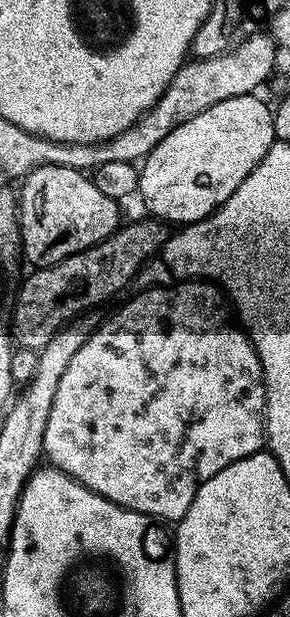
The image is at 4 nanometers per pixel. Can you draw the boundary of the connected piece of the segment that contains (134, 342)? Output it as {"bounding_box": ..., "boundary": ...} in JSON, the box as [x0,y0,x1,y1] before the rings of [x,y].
{"bounding_box":[43,278,266,522],"boundary":[[[193,278],[188,282],[177,282],[174,288],[149,288],[139,293],[134,300],[127,301],[106,324],[104,321],[96,332],[90,334],[87,342],[75,350],[75,358],[67,362],[67,370],[63,370],[59,378],[59,390],[55,390],[55,402],[51,402],[47,430],[43,430],[43,446],[44,459],[50,460],[53,463],[50,465],[56,471],[66,472],[72,480],[77,480],[84,488],[115,502],[120,508],[130,508],[133,512],[142,512],[162,522],[182,520],[199,486],[207,482],[207,478],[219,474],[219,470],[231,466],[231,462],[239,462],[266,447],[263,366],[249,337],[231,319],[231,308],[224,291],[212,282]]]}

